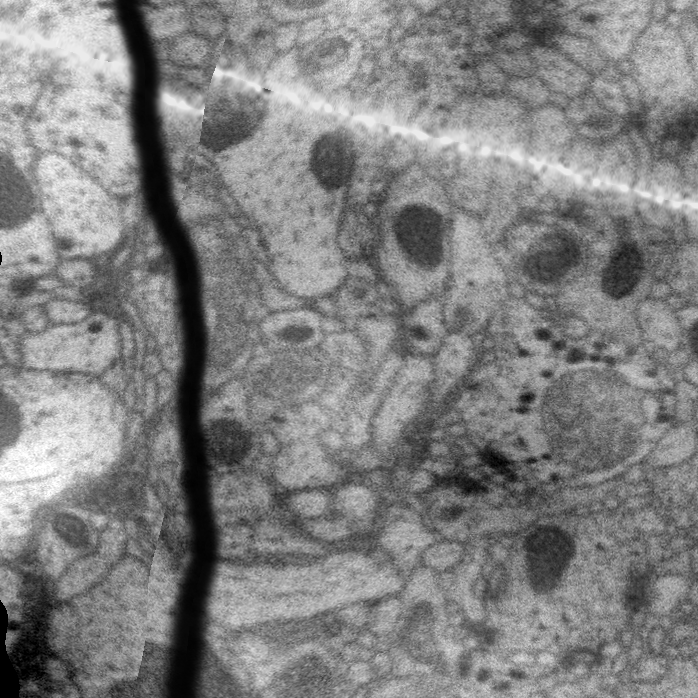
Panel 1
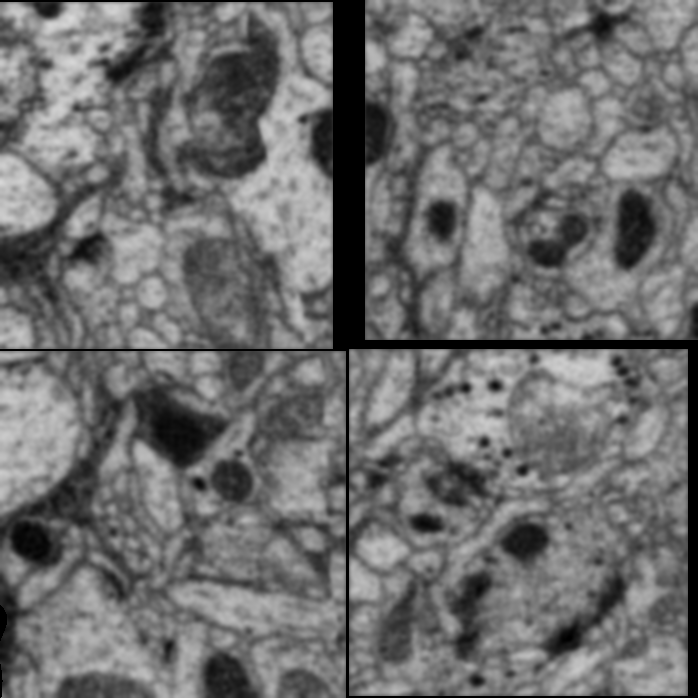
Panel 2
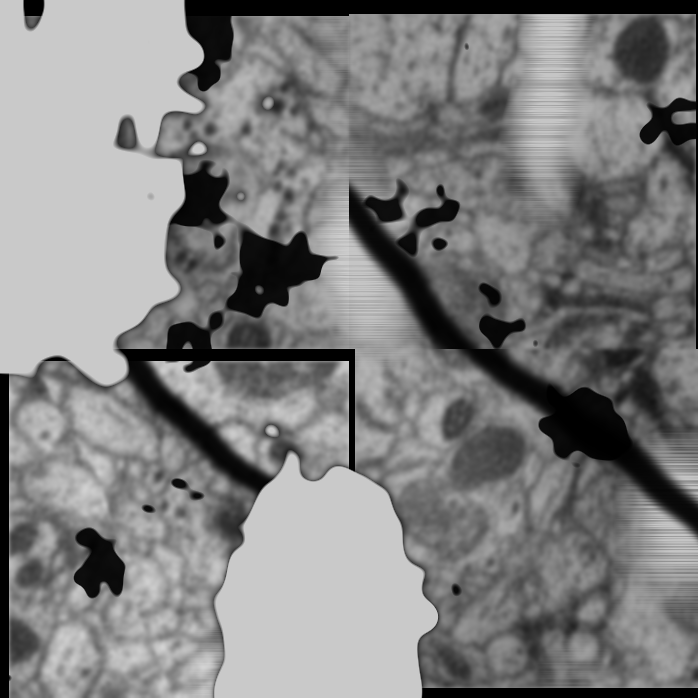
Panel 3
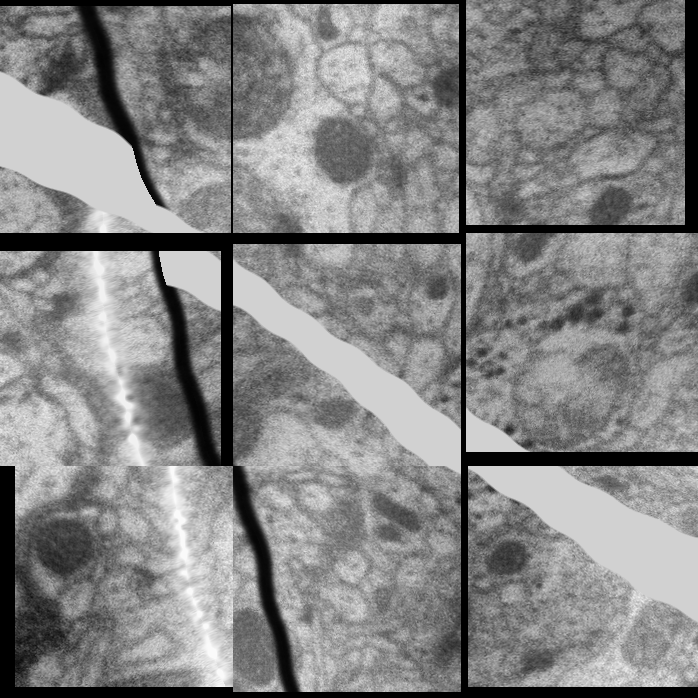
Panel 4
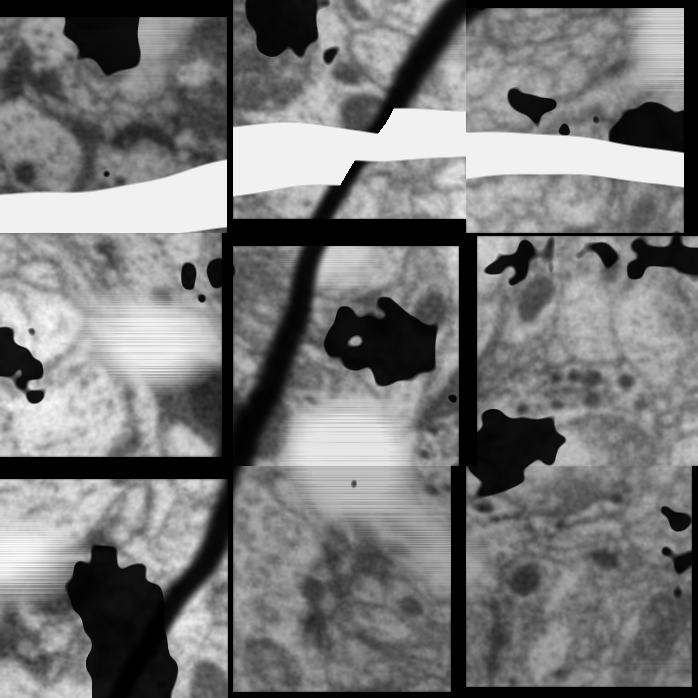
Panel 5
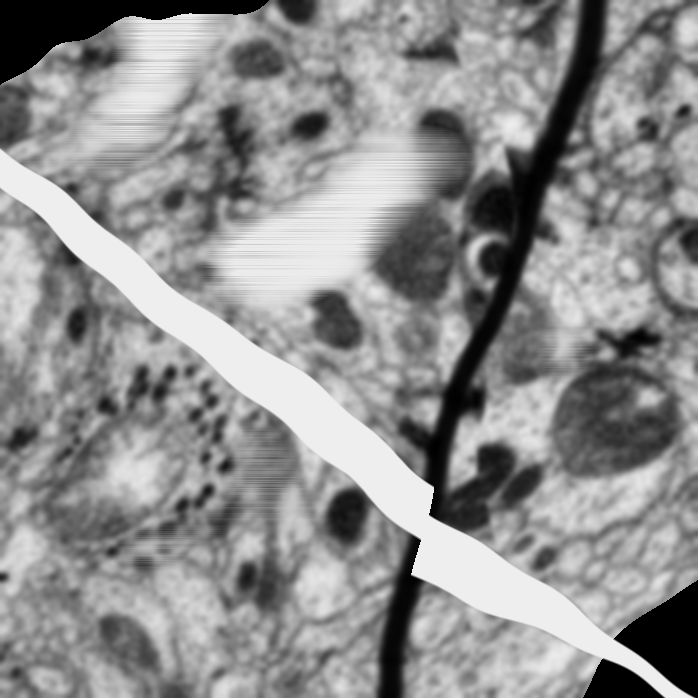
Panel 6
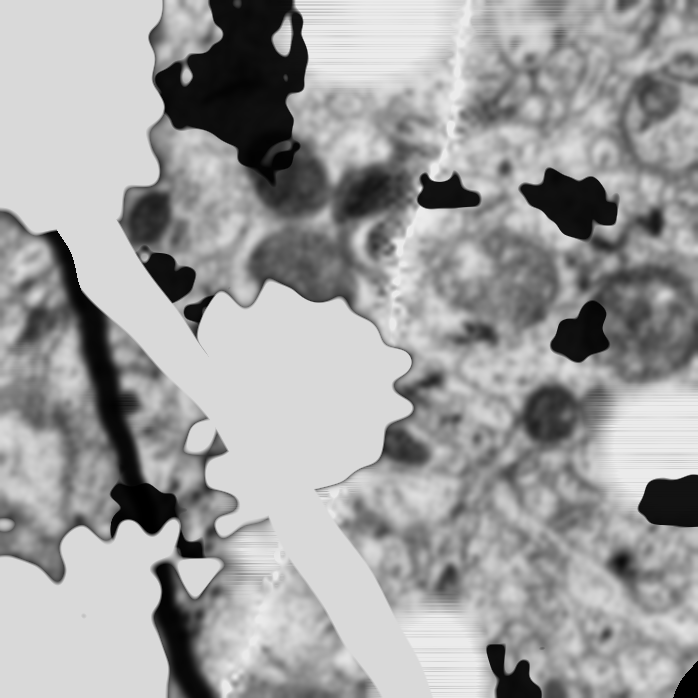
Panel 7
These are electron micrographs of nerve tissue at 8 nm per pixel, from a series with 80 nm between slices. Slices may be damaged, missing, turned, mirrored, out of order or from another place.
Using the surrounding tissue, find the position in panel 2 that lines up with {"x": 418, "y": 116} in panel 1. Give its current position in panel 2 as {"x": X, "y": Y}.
{"x": 486, "y": 106}

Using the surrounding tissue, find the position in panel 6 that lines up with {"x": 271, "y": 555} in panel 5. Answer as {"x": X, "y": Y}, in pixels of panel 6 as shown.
{"x": 304, "y": 143}

